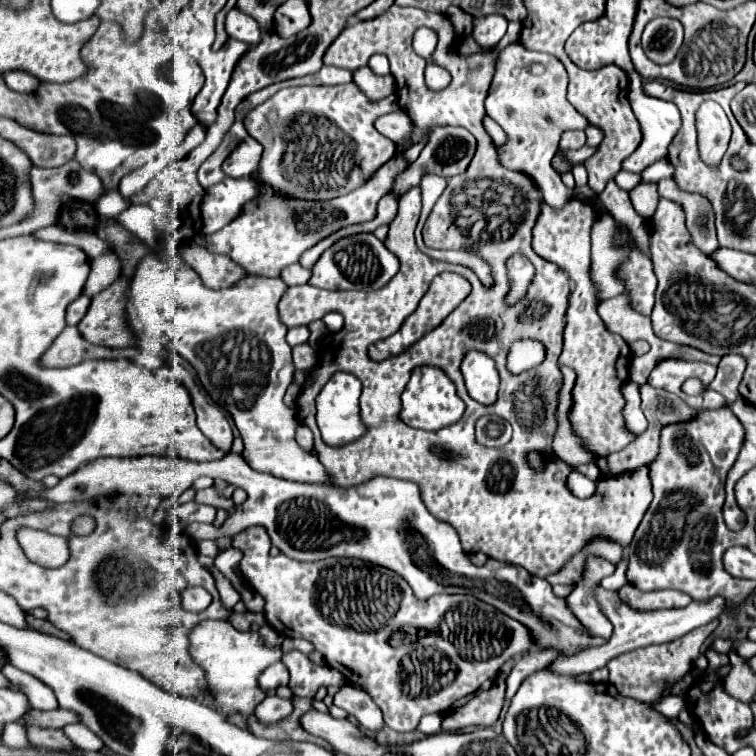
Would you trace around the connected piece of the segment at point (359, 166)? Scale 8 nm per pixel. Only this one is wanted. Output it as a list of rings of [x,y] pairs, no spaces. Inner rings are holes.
[[[354,82],[338,86],[282,88],[264,104],[250,110],[244,118],[248,134],[264,146],[262,162],[256,176],[284,194],[286,192],[290,196],[294,194],[294,198],[330,200],[336,196],[344,196],[356,190],[360,184],[366,184],[374,176],[374,172],[396,154],[396,144],[392,144],[374,128],[374,120],[388,112],[398,110],[400,106],[396,94],[386,96],[384,100],[378,102],[370,102]]]

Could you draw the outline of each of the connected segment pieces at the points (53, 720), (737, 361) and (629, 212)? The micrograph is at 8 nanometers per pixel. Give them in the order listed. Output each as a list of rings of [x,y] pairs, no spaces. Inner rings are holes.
[[[56,708],[56,710],[48,710],[48,712],[30,710],[28,722],[34,722],[34,724],[44,726],[44,728],[64,728],[66,724],[80,722],[80,718],[76,716],[76,712],[68,712],[64,708]]]
[[[738,354],[724,356],[718,364],[718,372],[716,372],[716,378],[710,384],[710,388],[720,392],[726,398],[726,402],[732,404],[734,400],[740,398],[738,384],[742,380],[744,368],[746,368],[746,360],[742,356],[738,356]]]
[[[614,178],[608,180],[608,186],[606,186],[606,190],[602,192],[602,202],[606,204],[606,208],[608,208],[608,212],[612,214],[614,220],[618,220],[618,222],[622,222],[622,224],[626,224],[626,226],[630,228],[630,232],[632,232],[632,236],[634,236],[638,248],[640,248],[642,252],[648,252],[648,242],[650,242],[650,238],[648,238],[648,234],[644,232],[644,222],[646,222],[646,220],[634,212],[632,202],[630,202],[630,198],[628,198],[628,192],[620,190],[620,188],[616,186]]]

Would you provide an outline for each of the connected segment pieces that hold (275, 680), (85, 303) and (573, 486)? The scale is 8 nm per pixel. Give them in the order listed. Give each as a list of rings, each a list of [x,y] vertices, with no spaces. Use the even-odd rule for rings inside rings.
[[[282,662],[268,666],[258,676],[258,684],[260,684],[260,690],[264,690],[264,692],[270,690],[270,688],[278,688],[280,684],[288,684],[288,668],[284,668]]]
[[[78,296],[78,298],[66,308],[66,322],[68,322],[68,326],[76,326],[76,324],[84,318],[88,306],[90,306],[90,298],[88,298],[88,296]]]
[[[572,472],[568,476],[568,486],[570,486],[570,490],[572,490],[574,496],[586,496],[588,498],[588,496],[594,496],[596,494],[596,482],[588,480],[580,472]]]

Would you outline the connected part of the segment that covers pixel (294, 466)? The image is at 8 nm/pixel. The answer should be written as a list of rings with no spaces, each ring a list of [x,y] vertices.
[[[148,254],[140,260],[130,284],[132,326],[138,336],[154,336],[164,348],[178,352],[194,366],[210,398],[218,406],[228,410],[234,418],[234,424],[244,440],[242,456],[252,470],[266,472],[284,480],[326,484],[328,474],[320,460],[302,446],[298,446],[298,442],[294,440],[298,422],[292,418],[292,410],[282,402],[294,374],[292,354],[286,342],[288,328],[278,316],[278,302],[284,296],[286,288],[288,286],[282,278],[246,276],[244,280],[240,280],[240,284],[234,284],[232,288],[210,290],[202,284],[200,276],[188,264],[174,268],[166,260],[162,260],[162,256]]]

